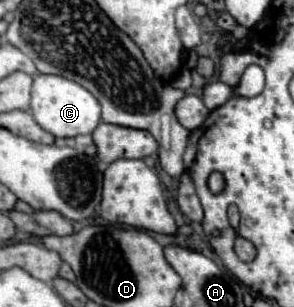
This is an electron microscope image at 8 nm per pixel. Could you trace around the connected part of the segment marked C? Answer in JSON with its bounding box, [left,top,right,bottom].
[30,74,100,138]

